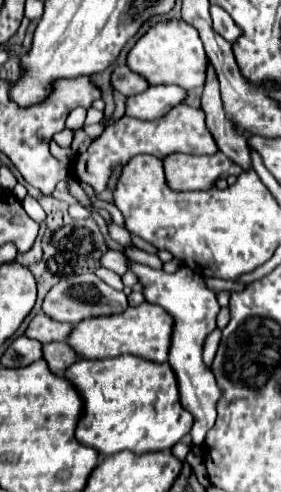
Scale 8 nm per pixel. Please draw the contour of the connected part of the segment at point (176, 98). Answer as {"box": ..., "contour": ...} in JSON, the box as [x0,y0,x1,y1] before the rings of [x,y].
{"box":[126,86,186,120],"contour":[[[150,86],[142,94],[134,94],[126,102],[126,116],[138,120],[156,120],[170,108],[184,102],[186,90],[180,86]]]}

